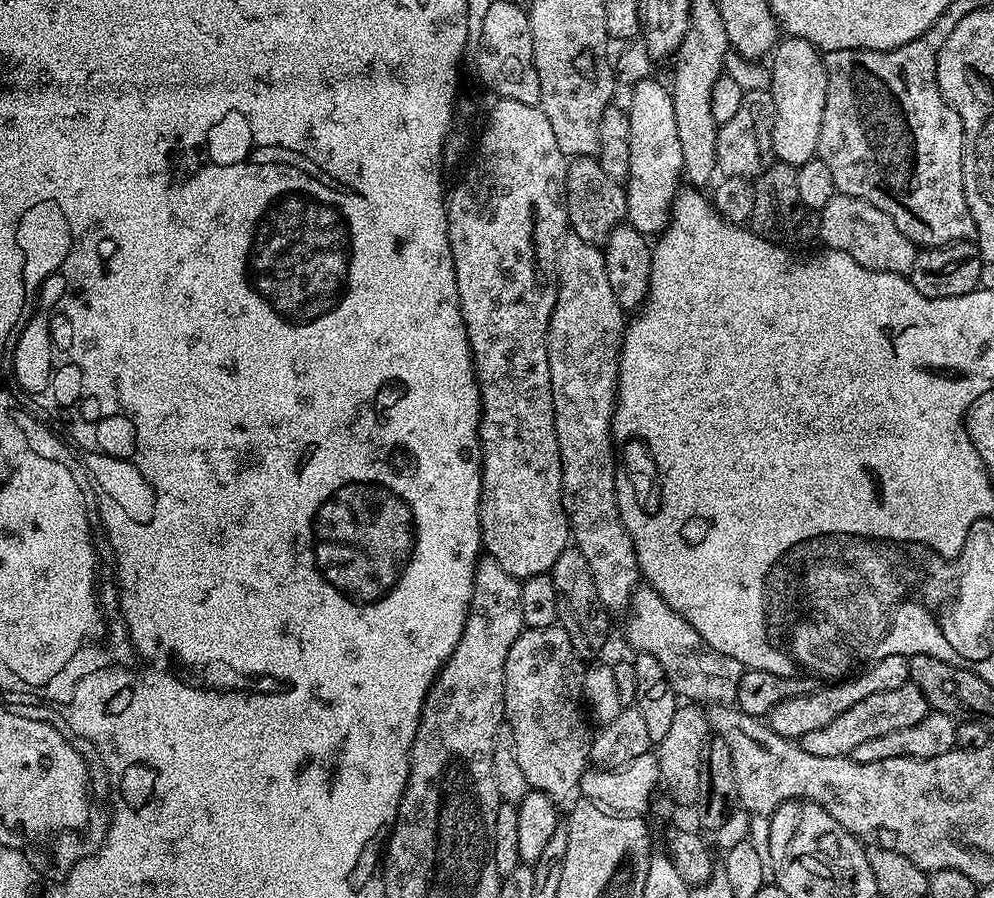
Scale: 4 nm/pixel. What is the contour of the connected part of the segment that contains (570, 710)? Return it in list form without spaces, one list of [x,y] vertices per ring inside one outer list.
[[[559,626],[525,628],[514,646],[510,646],[510,654],[506,654],[504,719],[514,734],[518,763],[522,765],[522,774],[526,774],[529,789],[544,792],[553,798],[575,793],[580,787],[581,778],[590,767],[589,721],[582,703],[585,667],[585,661],[570,642],[570,634],[566,634],[566,630]]]

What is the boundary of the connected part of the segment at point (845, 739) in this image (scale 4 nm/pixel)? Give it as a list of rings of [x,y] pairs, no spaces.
[[[906,683],[898,686],[895,690],[881,690],[879,694],[870,694],[870,698],[865,698],[863,702],[858,702],[855,706],[850,706],[843,714],[838,714],[830,726],[821,726],[818,730],[811,731],[798,741],[802,750],[806,754],[818,754],[818,758],[838,758],[839,756],[851,756],[854,750],[858,750],[859,744],[868,741],[870,738],[882,738],[882,734],[890,734],[894,730],[904,730],[906,726],[914,726],[917,722],[922,722],[922,718],[928,716],[930,709],[922,690],[914,683]]]

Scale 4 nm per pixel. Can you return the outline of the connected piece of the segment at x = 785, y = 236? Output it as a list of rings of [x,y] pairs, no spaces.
[[[773,162],[760,176],[755,177],[752,189],[754,190],[754,210],[750,227],[761,238],[772,244],[781,246],[796,246],[792,244],[808,244],[817,239],[820,231],[819,215],[802,202],[798,194],[797,165]]]

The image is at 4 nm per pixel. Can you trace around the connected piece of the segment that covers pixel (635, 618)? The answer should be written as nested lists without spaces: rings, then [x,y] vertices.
[[[645,584],[639,585],[632,596],[628,614],[632,616],[626,622],[626,638],[629,644],[637,653],[648,653],[651,657],[658,659],[663,670],[666,671],[667,678],[670,679],[671,688],[676,692],[677,697],[704,704],[729,705],[735,701],[738,684],[746,670],[744,665],[736,659],[714,650],[698,634],[698,630],[695,630],[677,611],[673,610],[657,591]]]

